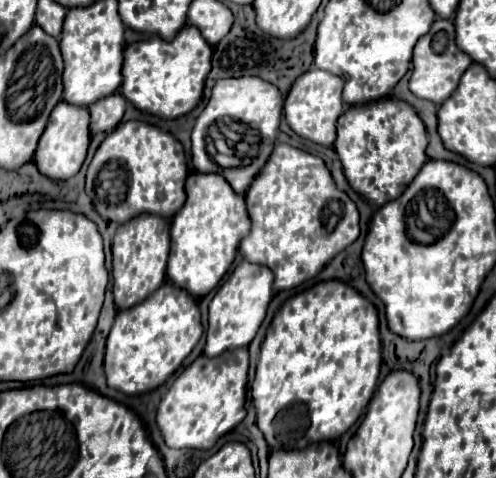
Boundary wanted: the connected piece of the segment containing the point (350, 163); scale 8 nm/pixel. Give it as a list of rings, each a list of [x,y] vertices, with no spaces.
[[[381,98],[351,106],[337,122],[335,152],[349,186],[369,202],[383,206],[403,194],[407,184],[427,162],[427,132],[417,112],[401,100]]]

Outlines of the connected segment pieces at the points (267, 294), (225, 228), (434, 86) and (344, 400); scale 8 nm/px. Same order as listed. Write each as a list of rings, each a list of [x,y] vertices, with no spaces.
[[[243,260],[235,268],[235,272],[225,280],[225,284],[217,290],[215,298],[209,304],[209,326],[205,342],[207,356],[219,356],[225,350],[235,350],[251,344],[267,314],[267,306],[273,298],[271,286],[273,286],[273,272],[267,266]]]
[[[193,172],[185,184],[185,206],[175,214],[171,224],[171,252],[167,262],[169,280],[193,298],[207,296],[227,274],[235,260],[239,242],[249,234],[251,222],[245,198],[235,194],[219,174]]]
[[[435,20],[429,34],[423,36],[413,52],[413,74],[409,80],[409,90],[423,100],[433,104],[443,104],[459,84],[463,72],[471,66],[471,58],[461,52],[455,44],[455,26],[449,20]]]
[[[327,280],[327,282],[319,282],[313,288],[299,292],[297,296],[289,298],[279,312],[275,314],[267,336],[261,344],[261,356],[257,362],[257,376],[253,382],[253,406],[257,410],[257,426],[263,432],[267,444],[271,450],[299,450],[305,448],[311,442],[321,442],[321,440],[337,440],[341,434],[345,434],[363,414],[365,406],[369,404],[375,388],[377,388],[377,378],[379,378],[379,370],[381,370],[381,338],[379,338],[379,322],[377,322],[377,310],[375,306],[363,298],[357,290],[353,290],[351,286],[339,282],[339,280]]]

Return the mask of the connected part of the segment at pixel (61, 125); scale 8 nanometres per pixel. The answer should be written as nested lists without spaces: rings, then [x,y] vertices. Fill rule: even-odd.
[[[59,102],[49,116],[47,128],[39,140],[33,162],[37,164],[39,172],[43,172],[47,178],[67,180],[81,170],[87,156],[87,148],[89,148],[89,110],[67,102]]]

